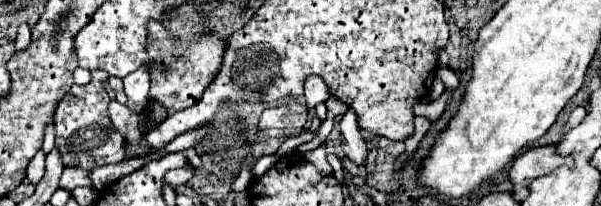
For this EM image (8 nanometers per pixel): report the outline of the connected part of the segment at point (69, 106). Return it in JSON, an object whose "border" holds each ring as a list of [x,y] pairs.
{"border":[[[94,70],[92,80],[86,86],[72,86],[68,96],[58,104],[54,128],[56,128],[56,148],[62,156],[64,166],[92,170],[106,164],[118,164],[126,158],[124,136],[114,130],[112,120],[108,116],[110,96],[106,92],[108,72]]]}

